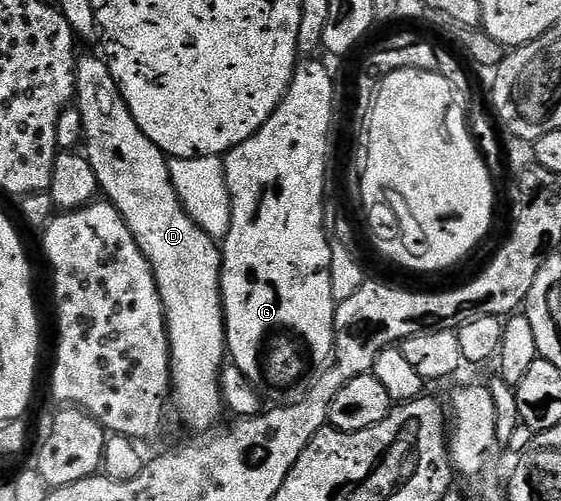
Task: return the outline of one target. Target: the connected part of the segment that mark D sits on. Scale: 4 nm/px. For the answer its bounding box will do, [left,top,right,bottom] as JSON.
[75,53,227,432]

